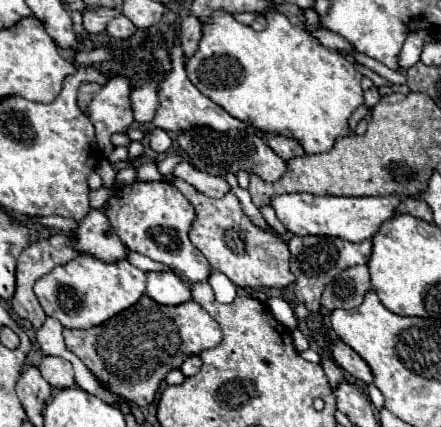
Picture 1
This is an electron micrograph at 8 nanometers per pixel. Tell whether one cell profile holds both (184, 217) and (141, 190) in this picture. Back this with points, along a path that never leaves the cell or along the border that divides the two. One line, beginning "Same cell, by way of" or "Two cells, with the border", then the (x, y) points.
Same cell, by way of (183, 216), (166, 208), (161, 199)

